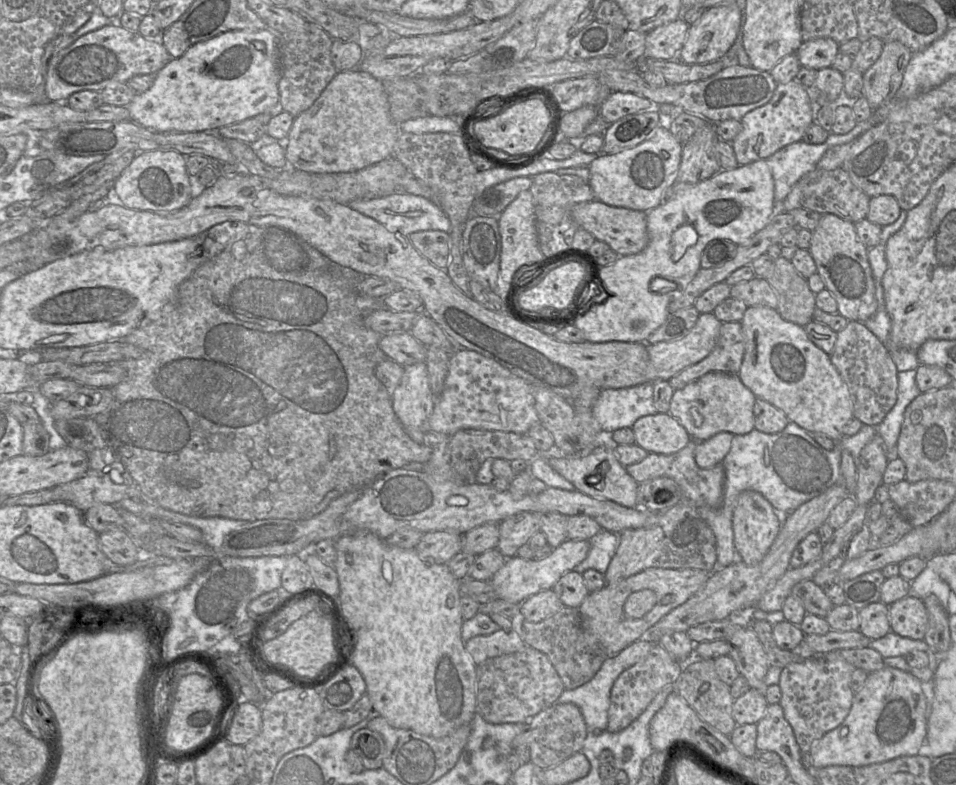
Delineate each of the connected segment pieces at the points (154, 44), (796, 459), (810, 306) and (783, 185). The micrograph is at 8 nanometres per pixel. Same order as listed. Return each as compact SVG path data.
M116 21L88 32L52 57L47 66L47 101L68 99L75 92L100 92L114 83L127 83L136 75L156 74L172 57L158 39L147 39L138 31L125 29Z
M916 370L898 372L897 401L893 408L886 414L883 421L877 427L863 424L858 433L850 437L844 436L840 442L836 443L836 447L833 450L824 449L816 442L811 433L792 421L789 421L787 426L781 432L774 434L767 434L753 429L751 432L744 435L734 435L731 443L731 449L721 462L725 470L724 502L720 508L712 508L710 506L702 506L698 508L699 514L708 523L715 535L718 568L724 568L734 562L741 561L741 557L734 547L734 532L732 524L734 509L737 504L738 496L741 492L745 490L759 492L772 504L776 511L781 514L788 515L805 502L824 493L835 483L841 483L840 462L842 450L847 450L851 453L856 465L856 459L859 458L862 449L878 433L883 440L888 461L897 458L897 441L904 420L905 409L918 395L922 393L917 387L915 378Z
M782 256L776 258L766 280L777 294L777 311L784 320L802 327L813 320L816 294L791 261Z
M869 117L857 122L846 134L829 133L824 143L809 144L800 140L784 146L765 159L774 179L776 211L783 211L782 203L792 187L816 168L818 161L830 147L854 141L874 126Z

